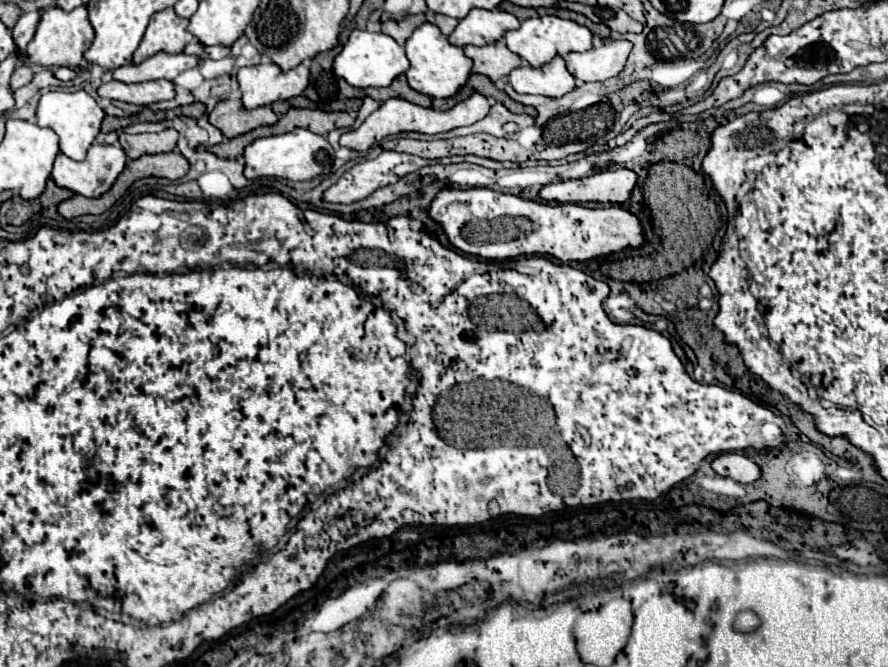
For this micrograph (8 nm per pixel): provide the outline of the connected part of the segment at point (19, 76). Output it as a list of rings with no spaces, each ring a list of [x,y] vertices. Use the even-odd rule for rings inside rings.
[[[27,64],[17,66],[15,72],[13,72],[13,76],[11,76],[11,90],[17,90],[17,88],[29,84],[31,78],[33,78],[33,72],[35,72],[35,70],[33,70],[31,66],[27,66]]]

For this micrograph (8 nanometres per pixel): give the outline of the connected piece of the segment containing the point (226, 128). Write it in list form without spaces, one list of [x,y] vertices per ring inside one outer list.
[[[223,100],[209,114],[209,122],[227,138],[237,138],[259,126],[273,126],[277,122],[277,114],[269,106],[245,110],[241,100]]]

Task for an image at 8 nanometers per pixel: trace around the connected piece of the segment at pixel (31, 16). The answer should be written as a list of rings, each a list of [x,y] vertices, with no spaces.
[[[35,10],[35,12],[29,12],[29,14],[21,14],[17,26],[11,30],[13,40],[15,40],[19,50],[25,50],[25,46],[31,42],[39,20],[41,20],[41,10]]]

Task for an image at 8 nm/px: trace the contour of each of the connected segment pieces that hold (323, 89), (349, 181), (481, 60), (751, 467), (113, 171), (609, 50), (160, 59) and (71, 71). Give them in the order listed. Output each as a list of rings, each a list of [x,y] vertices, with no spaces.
[[[337,44],[333,50],[317,54],[311,62],[311,82],[309,88],[305,90],[305,96],[313,100],[321,110],[331,110],[329,100],[331,96],[337,100],[339,96],[339,86],[337,86],[337,76],[333,74],[333,58],[341,52],[341,44]]]
[[[381,152],[377,158],[373,160],[365,160],[355,164],[351,170],[347,170],[337,184],[333,184],[325,194],[323,200],[327,202],[339,202],[339,204],[351,204],[357,200],[363,200],[367,196],[371,196],[375,190],[385,188],[389,184],[395,184],[399,178],[423,168],[423,166],[431,166],[431,164],[453,164],[453,162],[471,162],[471,164],[479,164],[485,168],[517,168],[517,164],[509,164],[509,162],[495,162],[489,158],[477,158],[477,156],[453,156],[453,158],[439,158],[439,160],[425,160],[413,154],[399,154],[399,152]]]
[[[497,40],[489,46],[465,46],[465,56],[473,60],[473,72],[483,74],[497,82],[507,76],[513,68],[523,66],[523,60],[513,54],[503,40]]]
[[[727,452],[727,454],[717,456],[711,462],[711,466],[719,476],[733,478],[739,484],[751,484],[751,482],[759,480],[759,476],[761,476],[761,468],[751,458],[735,454],[735,452]]]
[[[93,144],[89,148],[89,154],[83,162],[75,162],[71,158],[67,158],[65,154],[59,154],[55,164],[53,164],[53,172],[51,172],[51,178],[57,186],[61,188],[67,188],[75,194],[81,194],[81,196],[87,196],[87,198],[99,198],[101,194],[105,194],[115,178],[121,174],[121,170],[125,168],[125,162],[127,162],[127,156],[125,152],[119,148],[119,146],[101,146],[101,144]]]
[[[613,40],[589,52],[571,52],[567,56],[567,70],[575,80],[581,82],[603,82],[617,76],[631,52],[633,44],[627,40]]]
[[[159,52],[147,58],[145,62],[141,62],[139,66],[137,64],[121,66],[121,68],[115,68],[111,74],[119,82],[137,84],[137,82],[149,82],[149,80],[173,80],[183,70],[189,70],[195,66],[197,66],[195,56]]]
[[[61,66],[61,68],[53,68],[53,76],[61,82],[67,82],[67,80],[73,80],[81,74],[79,68],[67,68],[67,66]]]

